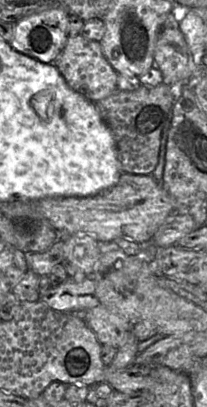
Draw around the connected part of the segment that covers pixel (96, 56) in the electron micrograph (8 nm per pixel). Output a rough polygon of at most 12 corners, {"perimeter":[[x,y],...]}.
{"perimeter":[[69,36],[53,64],[93,103],[118,89],[98,41]]}

